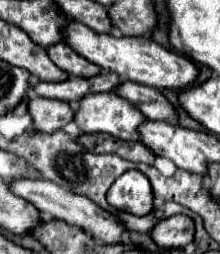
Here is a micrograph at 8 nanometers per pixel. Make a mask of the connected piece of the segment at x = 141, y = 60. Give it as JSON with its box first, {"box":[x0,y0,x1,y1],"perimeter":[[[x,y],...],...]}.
{"box":[65,20,199,90],"perimeter":[[[71,20],[65,28],[65,42],[79,52],[89,62],[97,64],[105,72],[115,72],[123,80],[131,80],[137,84],[145,84],[151,88],[167,88],[167,90],[183,90],[195,82],[199,76],[199,68],[183,54],[171,52],[151,38],[139,36],[111,36],[111,34],[97,34],[89,26]]]}

